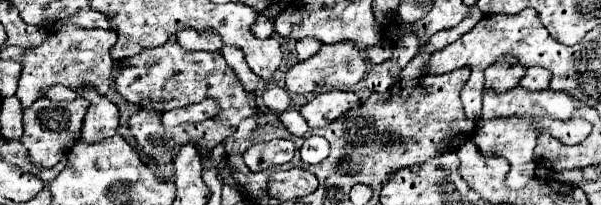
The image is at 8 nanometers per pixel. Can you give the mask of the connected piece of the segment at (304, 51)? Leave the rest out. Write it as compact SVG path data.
M304 37L302 41L298 41L298 43L296 43L298 59L300 59L300 61L304 61L304 59L312 57L314 53L318 53L318 49L320 49L320 47L322 47L322 43L320 43L316 37L314 37L314 39L312 39L312 37L308 37L308 39Z

